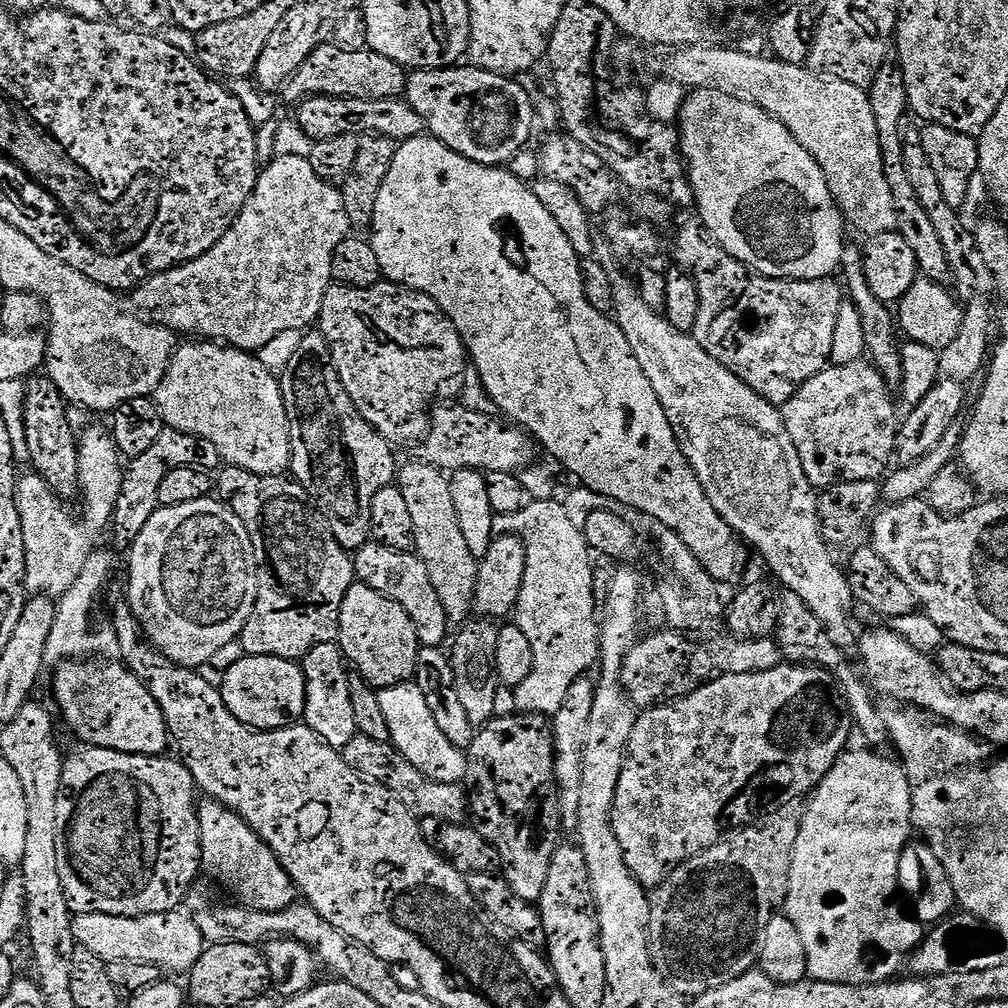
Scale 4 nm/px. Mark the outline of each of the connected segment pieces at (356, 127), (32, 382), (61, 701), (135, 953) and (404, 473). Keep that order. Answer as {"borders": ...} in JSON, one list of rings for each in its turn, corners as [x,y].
{"borders":[[[[310,96],[295,105],[294,123],[315,142],[333,140],[336,136],[356,136],[365,132],[365,137],[387,138],[393,142],[414,139],[425,131],[422,118],[408,103],[400,98],[359,100],[337,96]]],[[[45,375],[31,377],[25,387],[26,394],[24,396],[23,393],[20,406],[20,424],[33,471],[62,500],[75,497],[79,493],[79,447],[75,431],[67,420],[66,401],[56,384]]],[[[64,662],[55,669],[56,677],[52,680],[52,688],[56,691],[56,704],[60,707],[60,712],[64,715],[64,720],[68,723],[68,728],[74,735],[80,739],[79,743],[84,746],[93,748],[109,748],[110,750],[118,750],[119,752],[133,752],[139,756],[158,756],[165,751],[164,747],[169,747],[170,737],[168,735],[168,727],[166,726],[166,718],[162,714],[162,710],[158,706],[158,702],[150,694],[150,690],[144,683],[132,673],[123,663],[120,662],[100,662],[97,668],[83,668],[80,662]]],[[[181,911],[148,916],[82,915],[72,921],[75,943],[99,960],[112,962],[141,962],[164,971],[186,974],[203,954],[206,941],[195,921]]],[[[418,460],[399,467],[397,471],[396,486],[401,490],[407,508],[409,508],[410,522],[413,525],[414,538],[412,539],[413,549],[419,557],[426,572],[430,577],[431,585],[438,594],[439,602],[443,610],[448,614],[449,619],[456,621],[470,612],[471,595],[476,584],[476,569],[478,560],[475,553],[464,540],[458,524],[454,505],[449,500],[447,485],[439,480],[441,477],[437,471],[425,461]]]]}

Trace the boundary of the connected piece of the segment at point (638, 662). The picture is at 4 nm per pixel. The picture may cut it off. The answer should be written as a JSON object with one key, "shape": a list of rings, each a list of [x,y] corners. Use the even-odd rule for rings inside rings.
{"shape":[[[663,630],[664,632],[652,632],[645,640],[637,639],[626,653],[621,664],[620,680],[624,693],[637,709],[647,710],[661,702],[679,700],[682,696],[689,696],[694,690],[698,690],[713,675],[713,663],[711,651],[699,648],[685,633]]]}

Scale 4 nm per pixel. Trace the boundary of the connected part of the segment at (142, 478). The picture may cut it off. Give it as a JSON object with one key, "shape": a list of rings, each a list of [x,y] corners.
{"shape":[[[166,428],[162,434],[158,434],[158,440],[154,446],[150,446],[144,454],[133,457],[125,467],[122,489],[115,500],[114,514],[110,521],[111,531],[114,530],[113,547],[122,552],[129,551],[143,526],[150,520],[158,509],[158,486],[162,484],[165,474],[170,469],[192,467],[203,468],[207,472],[215,471],[221,463],[217,447],[206,439],[199,439],[185,432],[174,431]]]}

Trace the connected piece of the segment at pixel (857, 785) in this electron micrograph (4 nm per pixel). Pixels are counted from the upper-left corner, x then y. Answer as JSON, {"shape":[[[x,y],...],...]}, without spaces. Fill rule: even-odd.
{"shape":[[[848,750],[837,759],[836,764],[822,778],[822,782],[811,793],[804,809],[802,826],[798,830],[798,842],[794,842],[792,861],[790,862],[790,882],[788,883],[788,899],[786,901],[786,915],[790,922],[802,934],[802,946],[806,946],[806,962],[808,963],[808,976],[814,980],[830,982],[831,984],[881,984],[891,981],[897,975],[900,967],[904,968],[906,961],[919,947],[926,935],[925,925],[919,920],[906,914],[896,905],[900,879],[898,878],[898,862],[914,836],[912,826],[912,795],[910,782],[903,767],[895,759],[887,760],[884,756],[875,756],[872,752],[852,752]]]}

